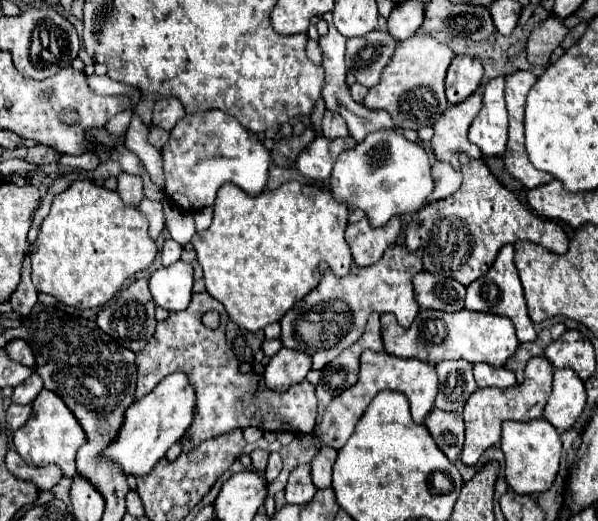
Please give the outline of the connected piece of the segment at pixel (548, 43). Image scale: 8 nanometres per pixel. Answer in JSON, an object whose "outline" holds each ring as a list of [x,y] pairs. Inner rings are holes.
{"outline":[[[548,17],[530,31],[526,43],[526,57],[532,65],[548,65],[552,51],[562,43],[568,29],[556,19]]]}

